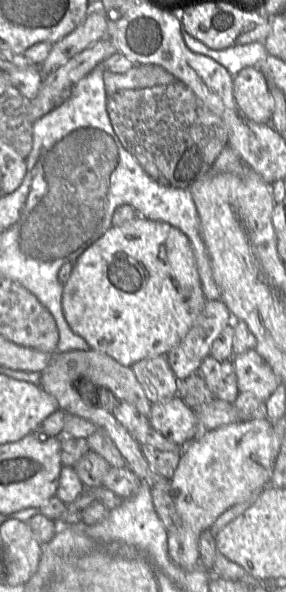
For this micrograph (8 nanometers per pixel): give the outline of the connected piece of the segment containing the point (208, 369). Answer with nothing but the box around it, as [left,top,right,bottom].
[198,355,239,404]

